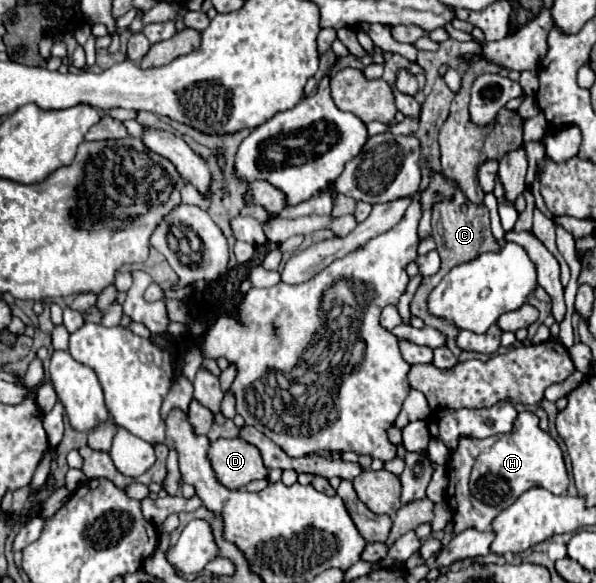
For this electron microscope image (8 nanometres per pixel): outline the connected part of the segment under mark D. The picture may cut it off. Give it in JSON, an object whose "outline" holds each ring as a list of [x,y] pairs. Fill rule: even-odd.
{"outline":[[[240,437],[216,439],[210,443],[208,455],[218,481],[228,489],[240,489],[268,475],[260,449]]]}

